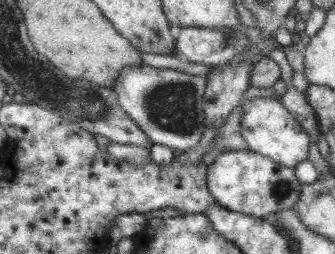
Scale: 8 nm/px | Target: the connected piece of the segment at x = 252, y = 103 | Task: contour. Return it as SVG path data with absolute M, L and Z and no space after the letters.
M255 97L240 102L240 134L249 150L268 157L287 168L304 161L307 157L309 139L303 126L283 107L279 100Z

